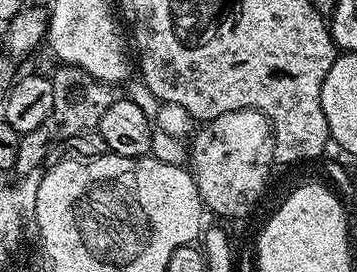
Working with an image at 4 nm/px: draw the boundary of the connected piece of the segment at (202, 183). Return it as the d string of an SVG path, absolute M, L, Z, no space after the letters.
M240 109L232 113L220 113L220 117L203 122L194 137L194 148L188 151L188 167L192 172L203 208L222 219L242 219L262 199L266 182L270 179L273 144L272 128L263 111Z

